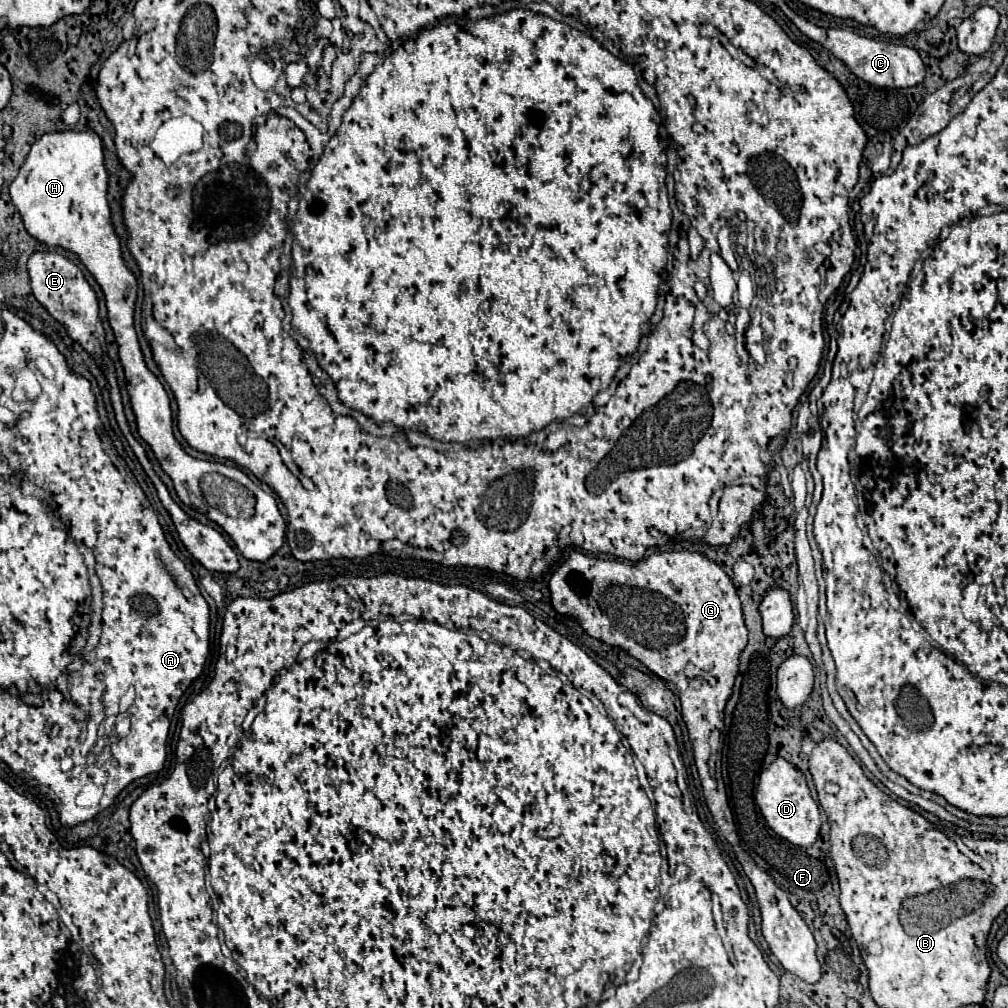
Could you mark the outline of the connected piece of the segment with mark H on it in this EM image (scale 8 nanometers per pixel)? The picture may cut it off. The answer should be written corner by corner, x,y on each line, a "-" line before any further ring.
73,130
41,136
31,146
27,160
21,166
17,178
11,182
9,190
11,200
23,218
25,230
45,246
59,246
77,254
77,258
85,264
95,282
101,286
105,294
109,324
119,346
119,360
123,364
127,392
139,436
151,446
163,472
173,480
179,500
185,506
199,506
199,512
203,512
211,522
219,524
231,536
245,558
257,562
269,560
285,540
285,520
277,510
275,498
267,494
259,484
249,480
249,476
239,468
219,462
197,460
183,452
181,444
173,436
169,396
163,384
149,372
143,362
143,354
133,328
137,280
121,258
119,238
115,236
111,226
111,212
107,204
107,170
103,164
101,138
95,132

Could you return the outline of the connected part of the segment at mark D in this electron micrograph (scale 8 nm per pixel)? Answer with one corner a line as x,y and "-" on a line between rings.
777,758
769,768
761,772
755,802
765,818
765,822
785,840
789,840
795,846
811,846
821,828
821,816
815,800
809,794
805,776
801,770
797,770
793,764
789,764
783,758

